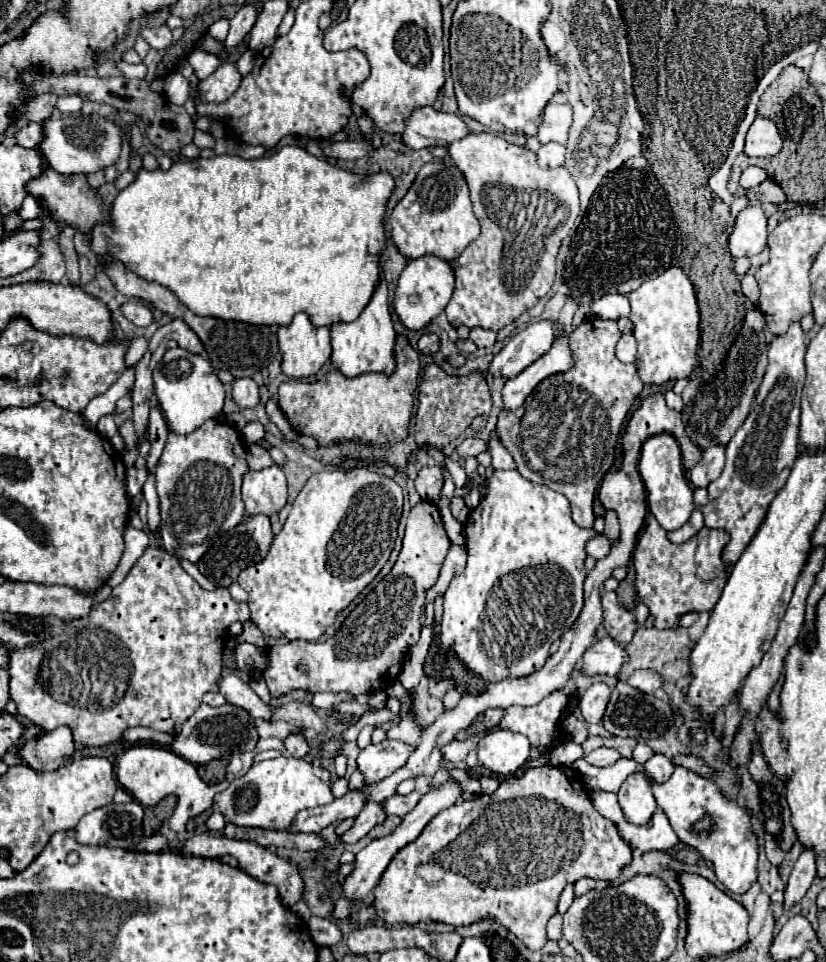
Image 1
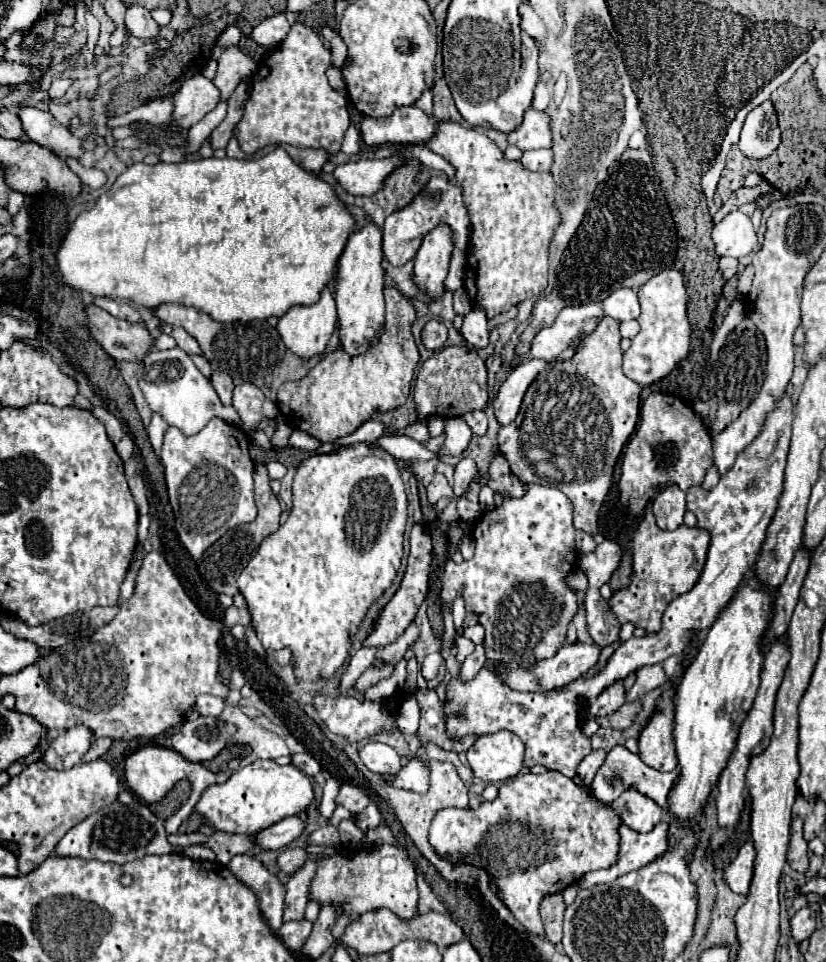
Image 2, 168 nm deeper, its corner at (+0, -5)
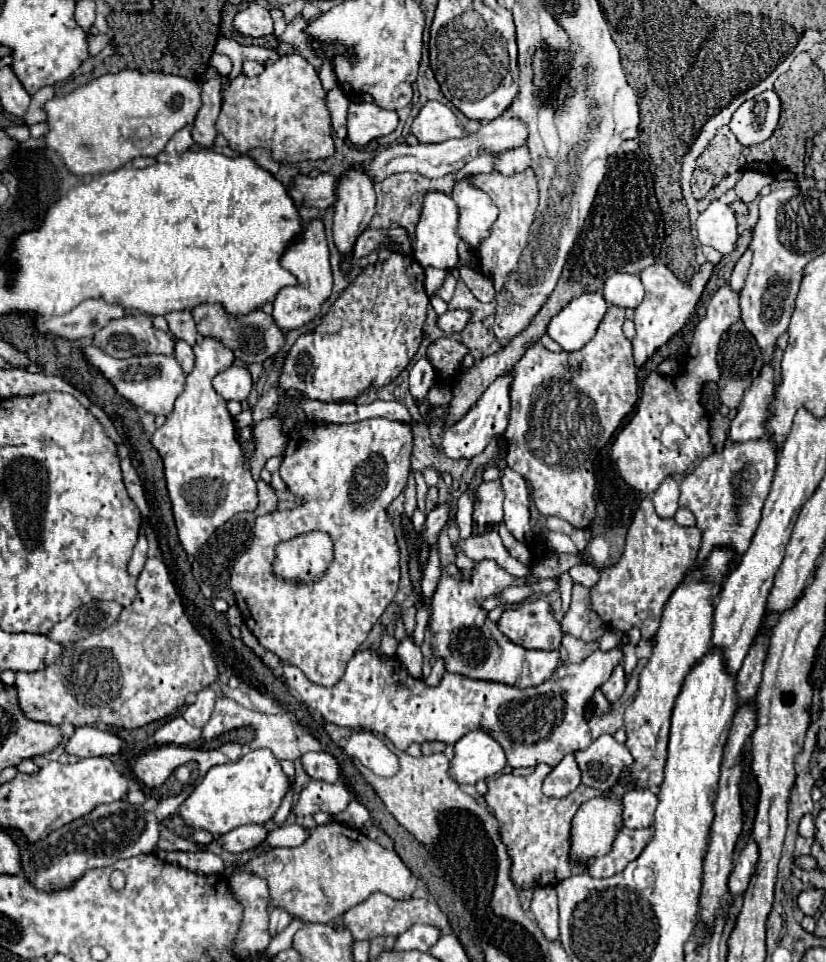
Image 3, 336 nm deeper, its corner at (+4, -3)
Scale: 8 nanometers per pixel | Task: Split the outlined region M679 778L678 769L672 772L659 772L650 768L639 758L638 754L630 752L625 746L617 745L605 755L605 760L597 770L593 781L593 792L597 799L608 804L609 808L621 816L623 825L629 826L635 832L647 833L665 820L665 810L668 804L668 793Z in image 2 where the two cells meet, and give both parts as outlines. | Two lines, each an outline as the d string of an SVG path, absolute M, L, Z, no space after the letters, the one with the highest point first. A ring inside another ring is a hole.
M617 745L605 755L605 760L601 764L599 770L597 770L593 781L593 792L597 799L604 802L604 804L612 803L618 796L621 796L623 792L629 788L635 788L645 794L649 799L655 801L658 806L661 806L664 810L667 809L668 793L679 778L678 769L672 770L672 772L659 772L650 768L639 758L638 754L630 752L625 746Z
M635 788L625 790L607 806L621 816L623 825L629 826L635 832L647 833L666 818L661 806Z

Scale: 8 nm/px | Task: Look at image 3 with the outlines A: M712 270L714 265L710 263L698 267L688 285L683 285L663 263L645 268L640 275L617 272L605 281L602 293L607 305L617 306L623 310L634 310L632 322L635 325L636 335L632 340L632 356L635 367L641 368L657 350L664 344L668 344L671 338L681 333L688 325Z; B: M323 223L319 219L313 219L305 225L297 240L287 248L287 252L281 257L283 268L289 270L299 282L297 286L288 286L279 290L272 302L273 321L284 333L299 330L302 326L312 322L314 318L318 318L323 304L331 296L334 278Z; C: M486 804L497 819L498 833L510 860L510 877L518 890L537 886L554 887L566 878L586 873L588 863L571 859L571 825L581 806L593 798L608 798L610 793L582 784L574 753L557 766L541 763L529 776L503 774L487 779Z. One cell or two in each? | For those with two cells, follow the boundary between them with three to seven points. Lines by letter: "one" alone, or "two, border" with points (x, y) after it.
A: two, border (640, 275), (643, 297), (634, 308), (634, 311)
B: one
C: two, border (553, 767), (541, 784), (541, 790), (546, 795), (562, 797), (581, 783)

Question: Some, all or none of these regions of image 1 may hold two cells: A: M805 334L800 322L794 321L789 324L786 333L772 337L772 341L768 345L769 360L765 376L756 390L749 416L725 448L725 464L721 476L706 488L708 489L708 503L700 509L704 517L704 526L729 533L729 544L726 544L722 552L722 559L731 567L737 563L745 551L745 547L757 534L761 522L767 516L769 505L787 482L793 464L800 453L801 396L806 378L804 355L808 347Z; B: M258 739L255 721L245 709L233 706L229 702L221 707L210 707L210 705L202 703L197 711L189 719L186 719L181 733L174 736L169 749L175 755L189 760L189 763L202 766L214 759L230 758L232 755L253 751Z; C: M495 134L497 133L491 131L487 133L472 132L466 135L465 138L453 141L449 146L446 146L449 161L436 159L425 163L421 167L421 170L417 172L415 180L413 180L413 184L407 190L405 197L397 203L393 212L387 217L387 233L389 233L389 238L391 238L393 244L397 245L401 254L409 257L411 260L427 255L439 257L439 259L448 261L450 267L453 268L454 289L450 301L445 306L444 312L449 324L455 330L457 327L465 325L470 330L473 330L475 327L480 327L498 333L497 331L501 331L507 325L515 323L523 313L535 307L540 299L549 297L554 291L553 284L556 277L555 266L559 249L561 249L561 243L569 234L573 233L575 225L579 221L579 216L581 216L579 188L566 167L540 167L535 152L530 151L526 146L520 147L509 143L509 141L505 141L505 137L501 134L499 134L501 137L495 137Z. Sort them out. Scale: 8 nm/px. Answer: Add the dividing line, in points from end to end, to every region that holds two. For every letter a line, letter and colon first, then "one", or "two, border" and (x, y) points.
A: one
B: one
C: two, border (449, 161), (466, 181), (472, 213), (478, 221), (479, 234), (455, 257), (448, 261)

